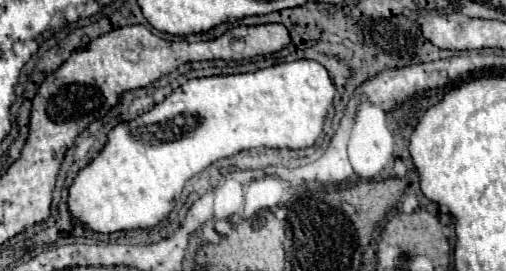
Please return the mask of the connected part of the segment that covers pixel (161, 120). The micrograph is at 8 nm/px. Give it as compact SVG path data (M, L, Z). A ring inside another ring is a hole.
M314 60L284 62L248 74L190 78L148 112L142 112L130 122L120 122L110 130L106 146L96 154L96 158L92 158L92 162L80 168L68 188L70 218L72 222L100 234L152 228L170 214L184 184L216 160L258 146L294 150L312 146L322 132L324 116L332 104L334 92L326 68Z

